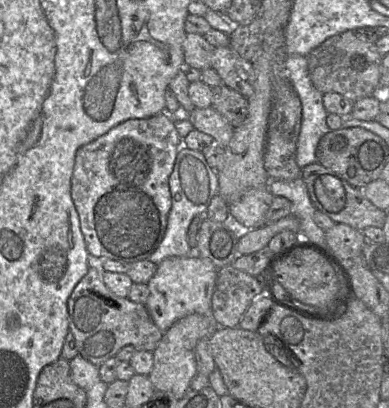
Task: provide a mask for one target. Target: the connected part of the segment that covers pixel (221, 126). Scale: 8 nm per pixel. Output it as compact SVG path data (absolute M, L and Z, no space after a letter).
M213 107L197 108L186 113L196 130L210 135L216 144L226 147L232 138L234 128Z

